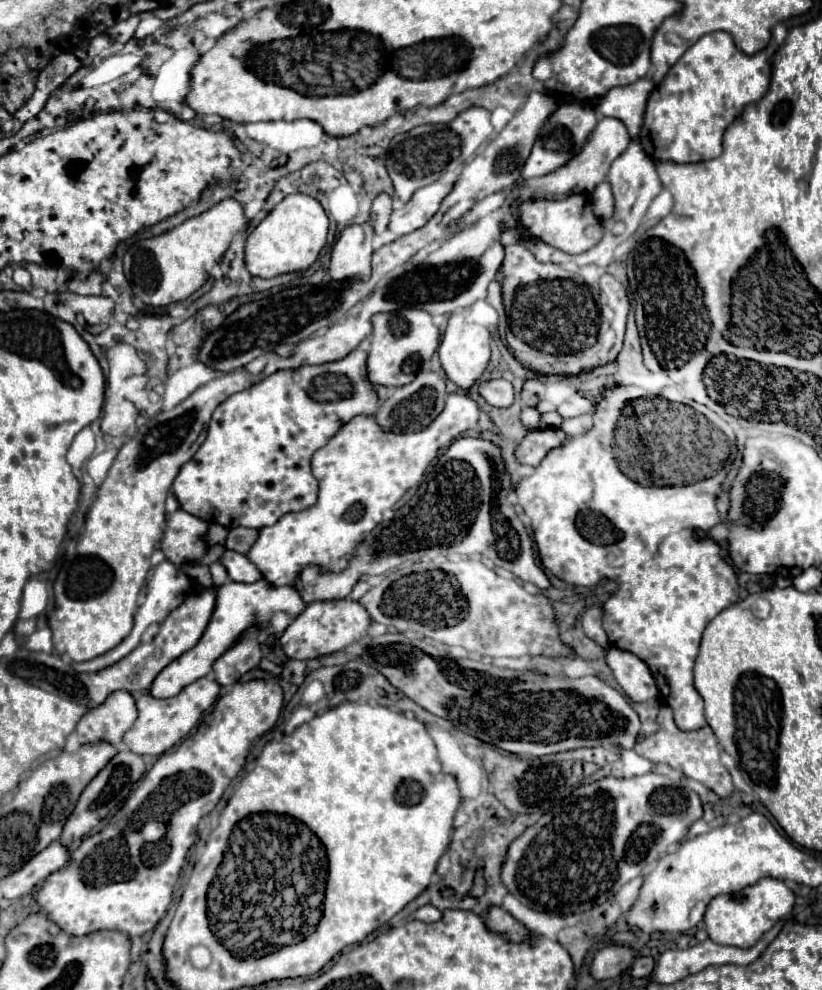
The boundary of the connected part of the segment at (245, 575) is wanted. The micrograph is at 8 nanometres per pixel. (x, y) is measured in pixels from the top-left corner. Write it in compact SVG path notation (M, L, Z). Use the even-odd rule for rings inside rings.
M225 550L221 564L227 568L227 574L233 582L257 582L261 578L261 572L247 560L247 556L235 550Z

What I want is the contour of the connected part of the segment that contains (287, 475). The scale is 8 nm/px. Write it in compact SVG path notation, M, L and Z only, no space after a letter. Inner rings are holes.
M353 350L337 362L303 366L297 370L279 370L251 388L227 398L213 414L207 438L197 454L179 470L173 482L173 494L181 508L211 524L225 528L273 526L281 516L299 512L317 500L317 480L311 474L311 456L353 416L373 414L377 394L365 374L367 354Z

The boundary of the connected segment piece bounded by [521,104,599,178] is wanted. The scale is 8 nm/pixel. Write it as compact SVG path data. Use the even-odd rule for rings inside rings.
M559 104L557 112L549 116L549 120L545 122L545 126L541 128L541 134L533 146L533 152L527 160L527 164L523 166L523 178L539 178L543 174L551 174L555 170L559 170L559 166L565 166L575 154L579 154L579 150L585 146L587 138L591 136L591 132L595 130L599 118L597 114L583 104Z

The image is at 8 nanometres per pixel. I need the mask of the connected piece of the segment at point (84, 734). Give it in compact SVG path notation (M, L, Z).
M125 690L113 692L99 708L89 710L81 718L77 724L79 742L111 742L113 746L119 746L123 734L133 726L135 718L135 698Z

